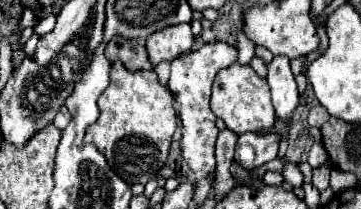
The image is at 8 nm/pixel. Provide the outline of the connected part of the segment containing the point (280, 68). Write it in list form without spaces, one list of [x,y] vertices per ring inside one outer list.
[[[273,57],[273,61],[267,65],[267,81],[271,87],[271,97],[273,105],[277,111],[277,117],[281,119],[291,119],[297,103],[299,103],[299,93],[297,93],[297,83],[291,73],[289,57]]]

